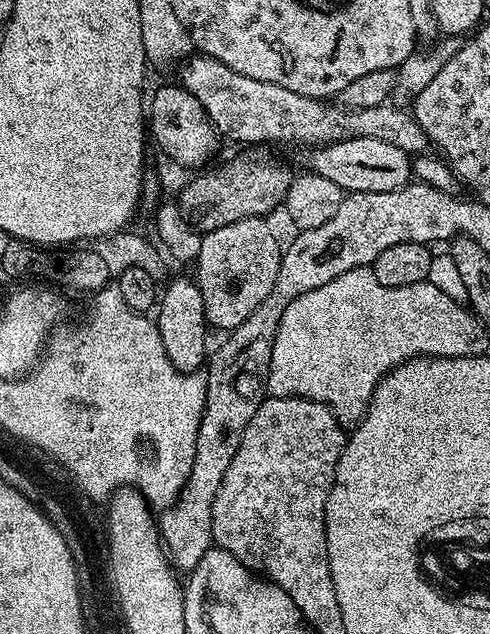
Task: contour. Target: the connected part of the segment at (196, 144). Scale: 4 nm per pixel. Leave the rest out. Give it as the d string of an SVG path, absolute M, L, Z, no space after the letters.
M179 84L160 86L150 98L150 138L160 145L168 158L180 166L200 166L216 150L218 135L212 121L206 116L202 104L189 90Z

